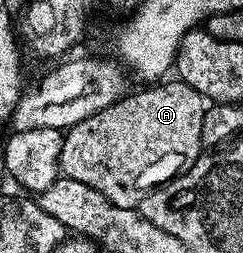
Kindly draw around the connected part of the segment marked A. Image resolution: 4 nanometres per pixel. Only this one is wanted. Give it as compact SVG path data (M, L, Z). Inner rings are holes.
M178 80L167 81L148 85L143 88L147 90L139 90L136 94L128 93L111 106L70 127L63 135L63 147L59 157L62 177L81 180L81 184L97 188L97 192L113 200L113 204L134 210L149 191L173 181L179 174L184 174L199 159L204 149L201 120L205 120L208 103L197 92L197 88L189 88L189 84Z

